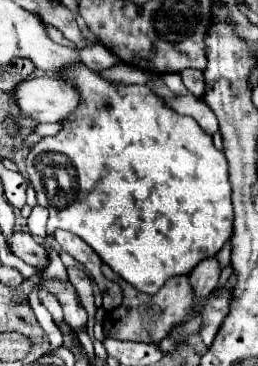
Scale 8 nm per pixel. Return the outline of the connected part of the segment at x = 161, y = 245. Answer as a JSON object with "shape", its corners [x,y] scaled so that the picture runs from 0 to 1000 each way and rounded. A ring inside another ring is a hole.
{"shape":[[[326,169],[240,191],[225,213],[271,219],[302,246],[302,301],[233,333],[240,355],[217,372],[178,372],[124,399],[101,432],[109,492],[140,519],[140,546],[194,579],[186,639],[240,623],[310,645],[450,749],[527,792],[589,803],[605,803],[651,760],[729,749],[783,705],[845,694],[899,645],[907,579],[884,443],[868,421],[829,404],[822,372],[806,372],[752,322],[659,301],[636,268],[597,257],[566,230],[450,230],[388,197],[349,191]],[[178,415],[233,415],[264,432],[295,470],[287,514],[248,519],[209,486],[178,486],[186,470],[147,448]]]}

